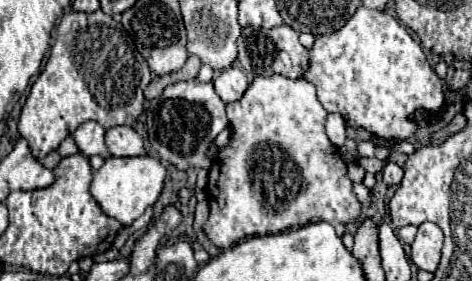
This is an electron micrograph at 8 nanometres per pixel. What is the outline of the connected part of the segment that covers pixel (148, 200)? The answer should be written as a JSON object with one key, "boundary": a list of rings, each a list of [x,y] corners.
{"boundary":[[[150,155],[144,157],[108,157],[104,165],[94,173],[92,181],[92,197],[100,205],[100,209],[120,221],[122,225],[130,225],[136,221],[146,207],[152,207],[156,199],[160,197],[160,191],[164,187],[166,169],[162,163]]]}

